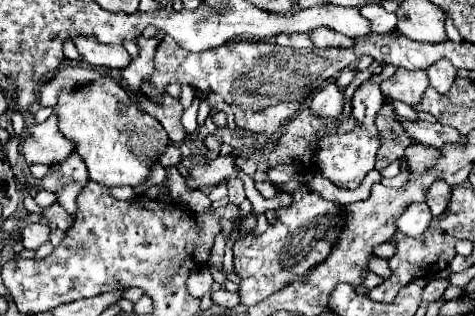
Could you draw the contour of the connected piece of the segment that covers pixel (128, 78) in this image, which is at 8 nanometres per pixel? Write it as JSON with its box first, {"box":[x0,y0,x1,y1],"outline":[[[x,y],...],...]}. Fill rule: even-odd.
{"box":[121,36,159,92],"outline":[[[143,36],[137,38],[139,58],[137,60],[131,60],[131,64],[121,72],[123,74],[123,80],[125,80],[123,84],[131,92],[141,92],[143,80],[153,74],[153,56],[155,56],[157,44],[159,44],[159,40],[147,40]]]}

